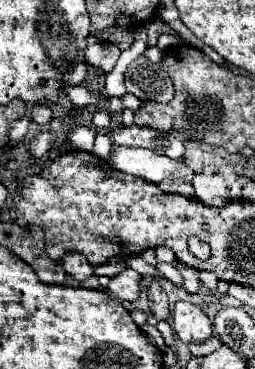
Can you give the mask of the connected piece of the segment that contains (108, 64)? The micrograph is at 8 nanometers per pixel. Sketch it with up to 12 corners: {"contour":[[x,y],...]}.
{"contour":[[96,43],[86,49],[86,61],[108,75],[120,49],[112,43]]}

